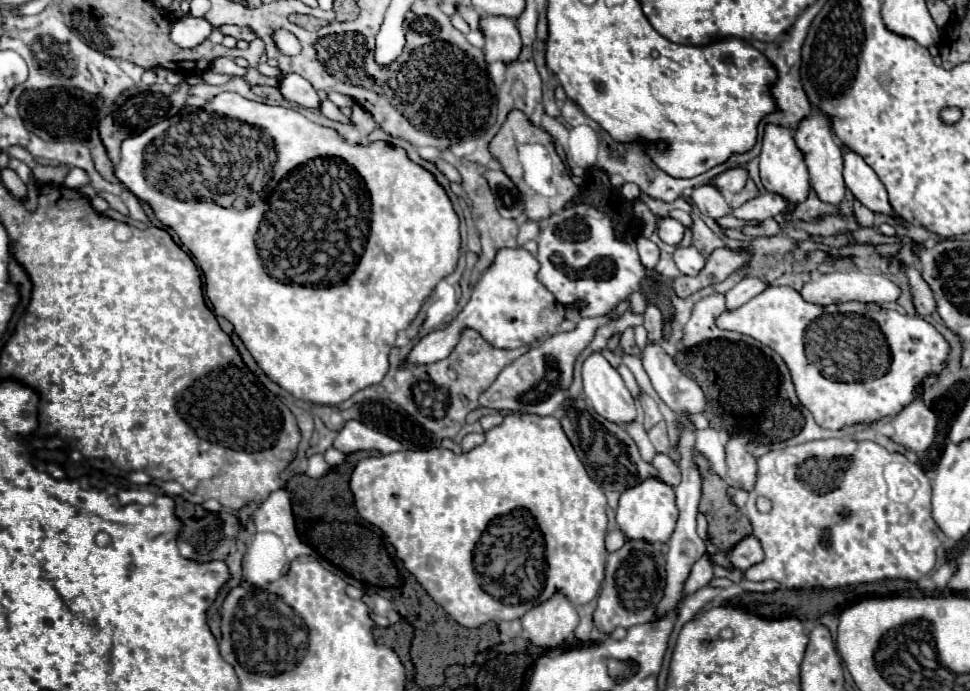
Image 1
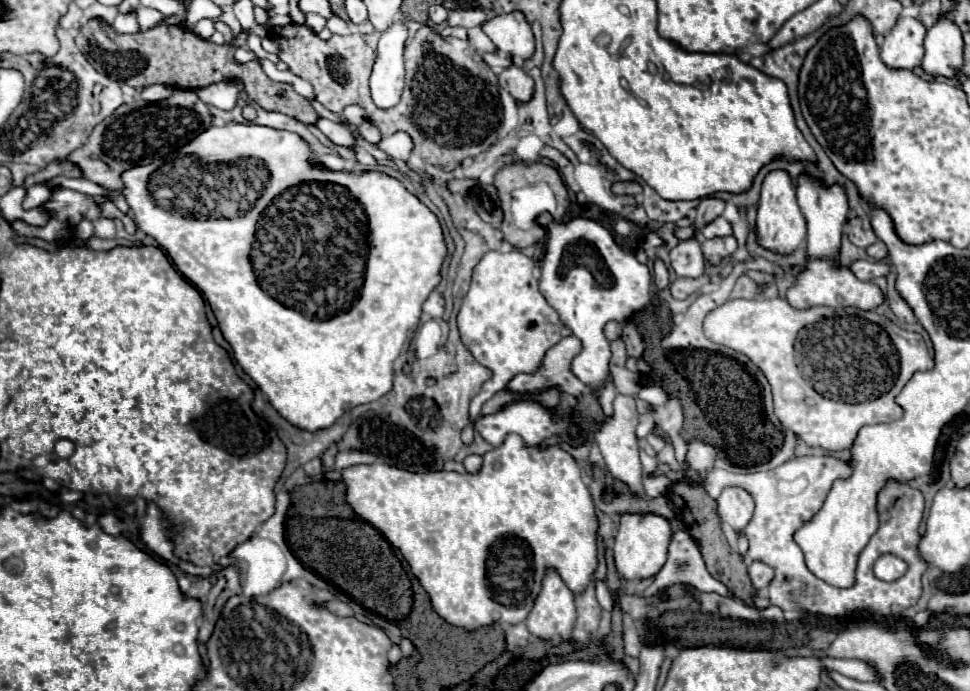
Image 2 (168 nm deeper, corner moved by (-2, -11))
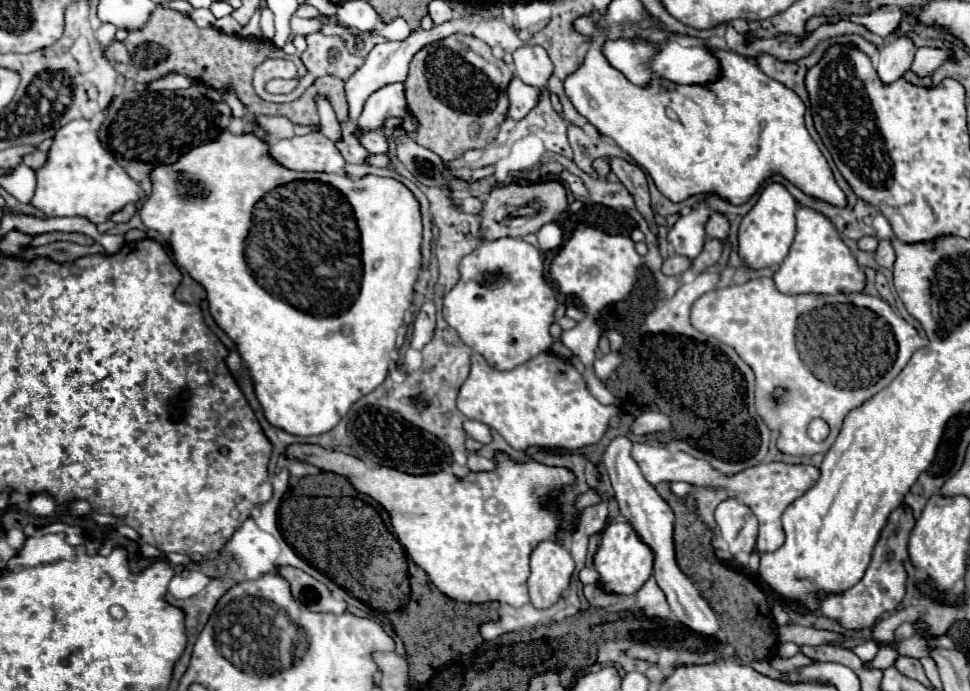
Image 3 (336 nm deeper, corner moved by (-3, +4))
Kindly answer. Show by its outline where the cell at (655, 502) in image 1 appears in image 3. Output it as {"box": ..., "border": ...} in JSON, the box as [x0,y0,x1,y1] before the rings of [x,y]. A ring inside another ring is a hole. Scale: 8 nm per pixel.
{"box":[593,521,653,595],"border":[[[613,521],[607,525],[607,529],[601,533],[601,543],[597,553],[593,555],[593,567],[599,573],[597,585],[607,595],[635,595],[643,583],[651,577],[653,571],[653,553],[647,545],[639,541],[635,531],[631,531],[631,525],[625,521]]]}

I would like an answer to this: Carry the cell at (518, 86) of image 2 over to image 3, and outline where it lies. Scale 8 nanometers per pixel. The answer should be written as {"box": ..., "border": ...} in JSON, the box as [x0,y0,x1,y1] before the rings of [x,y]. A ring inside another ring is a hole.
{"box":[507,77,539,121],"border":[[[517,77],[511,81],[507,95],[509,95],[509,103],[511,103],[509,105],[509,117],[515,121],[521,121],[539,101],[539,91],[531,85],[525,85]]]}

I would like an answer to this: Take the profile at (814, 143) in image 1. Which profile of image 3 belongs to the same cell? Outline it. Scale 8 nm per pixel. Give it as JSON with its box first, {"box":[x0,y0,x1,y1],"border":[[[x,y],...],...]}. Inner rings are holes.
{"box":[773,209,865,295],"border":[[[797,209],[797,231],[791,243],[789,255],[775,271],[773,281],[775,287],[785,295],[801,295],[801,293],[821,293],[821,295],[835,295],[835,293],[855,293],[863,291],[865,275],[857,267],[857,261],[849,247],[841,241],[833,223],[815,213],[811,209]]]}

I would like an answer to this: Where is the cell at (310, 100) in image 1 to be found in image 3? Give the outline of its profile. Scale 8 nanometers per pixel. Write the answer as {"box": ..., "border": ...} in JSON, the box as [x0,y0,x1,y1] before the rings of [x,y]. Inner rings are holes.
{"box":[359,131,389,155],"border":[[[373,131],[373,133],[361,135],[359,141],[363,143],[365,149],[369,149],[369,151],[375,153],[375,155],[377,155],[377,153],[389,153],[389,141],[387,141],[387,137],[383,137],[383,133]]]}

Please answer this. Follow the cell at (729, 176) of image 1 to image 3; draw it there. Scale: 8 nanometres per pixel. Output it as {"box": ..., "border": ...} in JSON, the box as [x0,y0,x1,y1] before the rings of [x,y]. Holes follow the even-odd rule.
{"box":[667,203,709,259],"border":[[[699,203],[689,215],[679,217],[679,221],[669,229],[667,241],[673,245],[675,253],[695,259],[705,243],[705,223],[709,219],[709,209],[705,203]]]}

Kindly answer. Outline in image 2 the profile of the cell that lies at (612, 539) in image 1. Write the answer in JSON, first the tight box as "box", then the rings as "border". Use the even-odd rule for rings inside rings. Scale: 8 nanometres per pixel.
{"box":[596,581,613,611],"border":[[[605,581],[596,582],[596,598],[604,610],[612,611],[613,601]]]}

